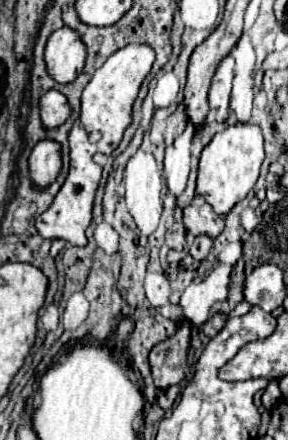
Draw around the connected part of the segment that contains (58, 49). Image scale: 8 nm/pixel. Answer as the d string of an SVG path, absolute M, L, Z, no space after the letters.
M60 27L48 37L46 45L46 65L52 79L58 83L74 81L86 61L86 45L78 31L70 27Z

